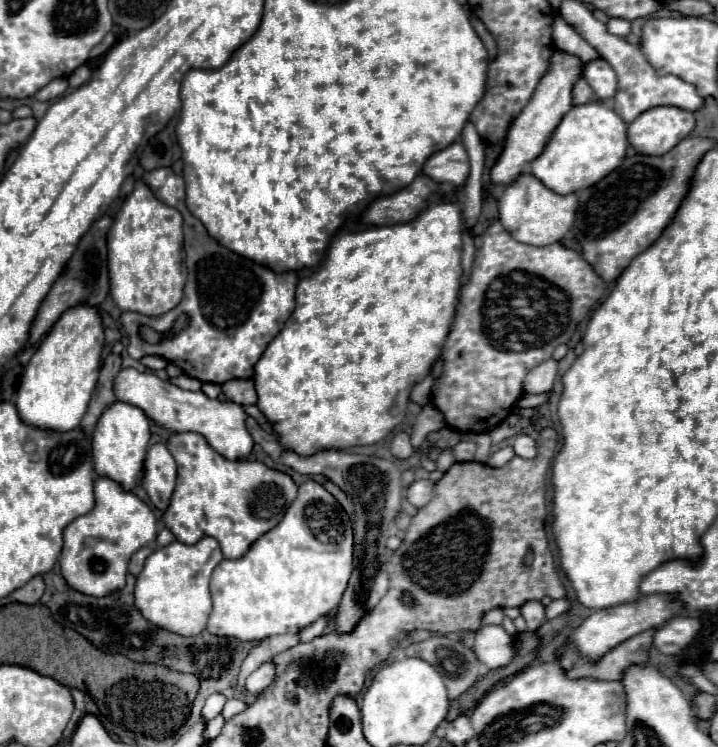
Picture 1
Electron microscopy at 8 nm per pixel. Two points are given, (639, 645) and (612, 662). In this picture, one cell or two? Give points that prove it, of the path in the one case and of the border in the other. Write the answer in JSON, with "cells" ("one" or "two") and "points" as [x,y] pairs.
{"cells":"one","points":[[625,652]]}

